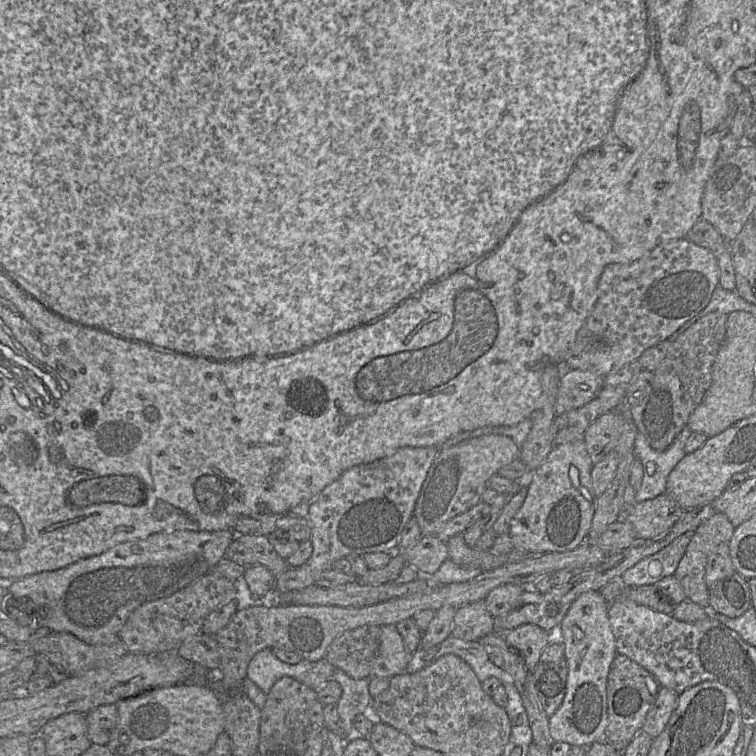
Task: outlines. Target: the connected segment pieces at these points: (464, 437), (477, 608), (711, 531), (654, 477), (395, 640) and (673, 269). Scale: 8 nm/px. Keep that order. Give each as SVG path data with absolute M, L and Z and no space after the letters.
M489 426L489 427L478 428L478 429L475 429L472 431L461 432L461 433L458 433L458 434L454 435L453 437L449 438L441 446L438 447L439 448L438 455L434 459L434 461L433 461L433 463L432 463L432 465L431 465L431 467L427 473L426 479L423 482L423 485L422 485L422 488L421 488L421 491L420 491L420 494L419 494L419 497L417 499L415 509L413 512L413 517L417 520L423 536L435 535L446 524L446 522L448 522L451 518L469 510L470 508L472 508L476 504L478 504L481 501L483 491L487 487L488 480L493 475L497 474L501 468L509 465L514 460L519 458L521 447L519 447L512 440L512 438L510 438L509 436L505 436L503 434L500 434L499 428L501 428L501 427Z
M483 601L462 605L456 609L451 636L465 641L479 641L494 632L494 617Z
M715 512L694 531L674 573L675 578L683 587L686 600L696 603L701 607L707 607L709 605L708 587L705 584L706 564L709 556L720 544L729 543L734 534L734 530L735 527L725 514Z
M686 425L667 449L657 451L650 447L642 433L637 432L632 452L643 465L643 479L640 488L635 491L636 503L666 492L667 478L686 455L685 445L691 433L691 429Z
M395 625L381 626L380 644L371 676L391 678L403 673L411 655Z
M687 238L660 244L631 263L612 263L605 266L598 281L598 297L576 334L565 359L565 369L587 370L605 377L608 373L639 359L645 350L667 340L686 321L703 310L718 285L717 256Z

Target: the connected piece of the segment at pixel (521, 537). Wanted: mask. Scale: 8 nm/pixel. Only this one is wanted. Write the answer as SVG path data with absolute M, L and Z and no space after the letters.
M582 438L555 445L542 464L524 481L527 496L513 517L509 532L515 551L529 554L563 552L586 541L597 498L591 485L592 465Z

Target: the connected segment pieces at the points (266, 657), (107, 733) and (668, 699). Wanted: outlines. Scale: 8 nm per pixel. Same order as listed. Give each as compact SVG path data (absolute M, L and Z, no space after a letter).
M264 649L253 656L247 668L247 678L266 694L282 677L289 676L300 682L311 671L313 663L302 659L297 664L287 664L278 659L271 649Z
M101 705L85 715L87 736L91 743L107 745L118 723L117 705Z
M660 687L652 709L647 713L642 731L656 738L665 728L677 706L679 694L666 687Z

